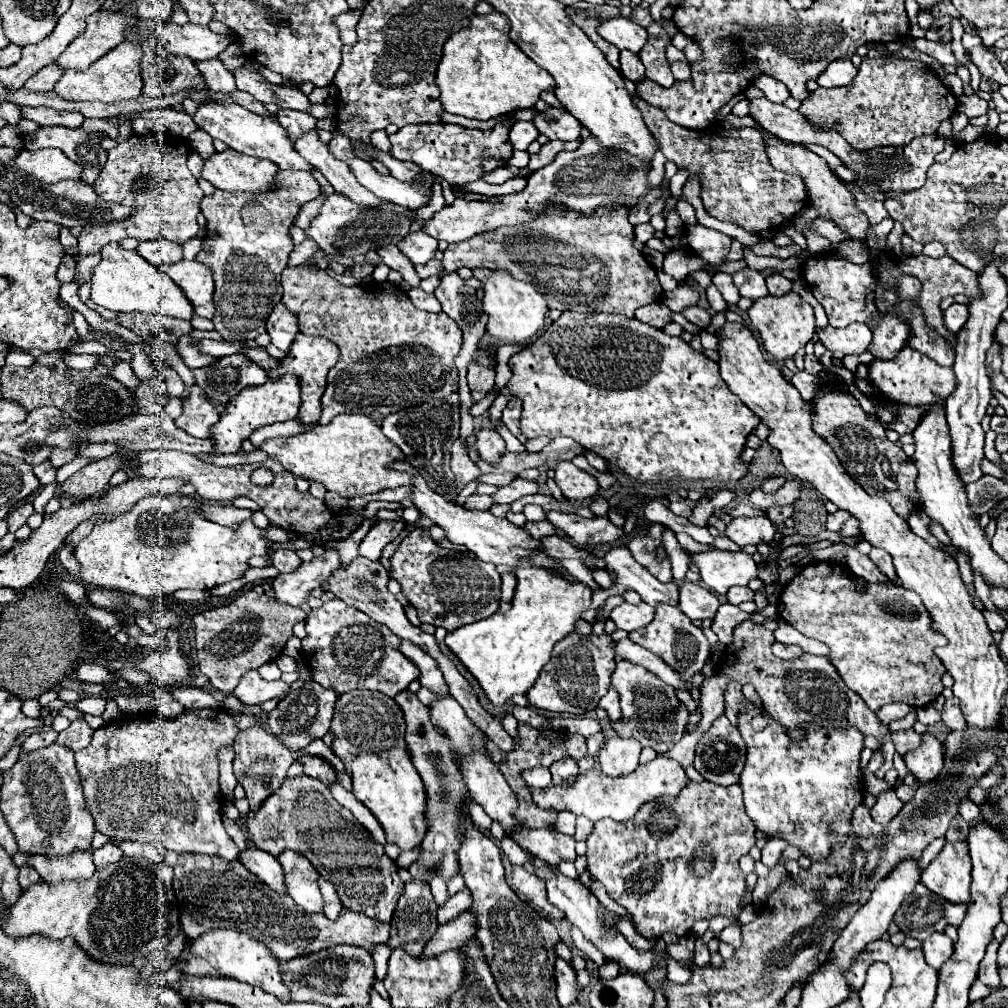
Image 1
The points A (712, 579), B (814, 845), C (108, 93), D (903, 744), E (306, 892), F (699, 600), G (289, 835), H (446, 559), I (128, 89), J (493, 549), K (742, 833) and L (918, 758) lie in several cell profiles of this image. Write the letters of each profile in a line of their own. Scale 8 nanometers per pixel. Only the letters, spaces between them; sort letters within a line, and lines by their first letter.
A
B
C I
D
E
F
G
H
J
K
L

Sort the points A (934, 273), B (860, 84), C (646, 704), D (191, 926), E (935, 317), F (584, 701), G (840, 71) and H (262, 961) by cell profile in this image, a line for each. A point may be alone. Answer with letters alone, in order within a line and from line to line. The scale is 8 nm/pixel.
A E
B
C
D
F
G
H

